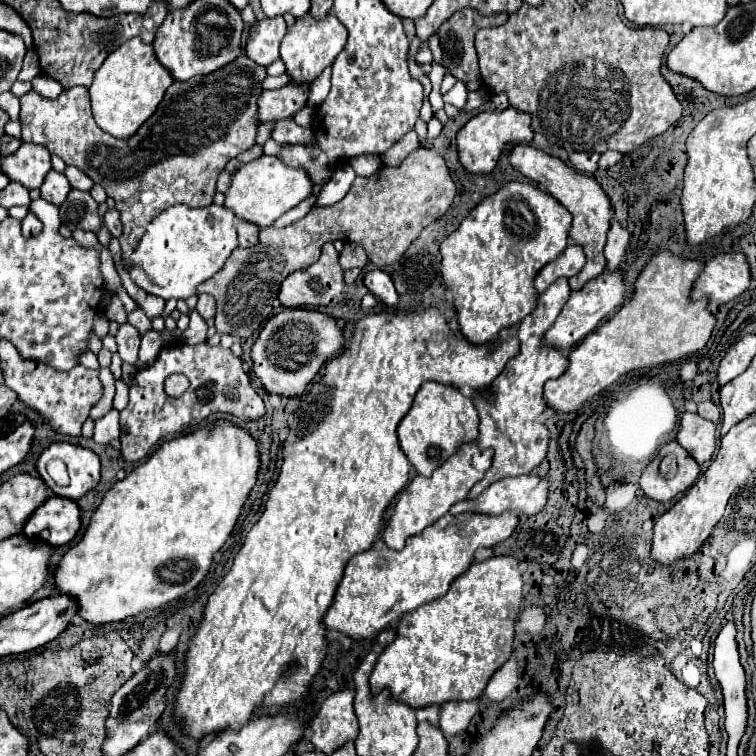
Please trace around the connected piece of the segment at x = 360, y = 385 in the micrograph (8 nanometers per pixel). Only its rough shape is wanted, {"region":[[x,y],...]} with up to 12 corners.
{"region":[[368,314],[300,396],[264,514],[188,642],[202,740],[296,706],[348,560],[408,484],[428,382],[518,354]]}

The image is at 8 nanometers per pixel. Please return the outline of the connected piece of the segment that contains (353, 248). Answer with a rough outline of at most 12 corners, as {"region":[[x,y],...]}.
{"region":[[348,242],[340,254],[340,264],[348,268],[364,268],[368,256],[360,244]]}

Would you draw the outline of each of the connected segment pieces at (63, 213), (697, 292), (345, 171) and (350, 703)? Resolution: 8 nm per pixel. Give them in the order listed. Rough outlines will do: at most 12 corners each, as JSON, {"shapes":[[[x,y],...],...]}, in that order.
{"shapes":[[[72,190],[60,206],[62,224],[98,232],[102,218],[88,192]],[[742,252],[718,254],[704,264],[692,300],[726,304],[750,284]],[[336,166],[316,206],[330,206],[348,194],[356,174]],[[356,692],[332,694],[312,722],[312,744],[336,752],[358,736]]]}

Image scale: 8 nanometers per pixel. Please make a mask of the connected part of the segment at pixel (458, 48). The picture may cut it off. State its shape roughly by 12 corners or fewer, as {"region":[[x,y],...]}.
{"region":[[460,10],[438,36],[448,72],[476,78],[480,68],[474,36],[494,28],[508,14],[480,16]]}

